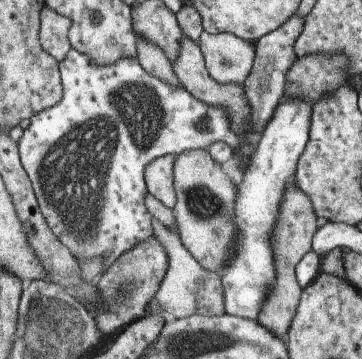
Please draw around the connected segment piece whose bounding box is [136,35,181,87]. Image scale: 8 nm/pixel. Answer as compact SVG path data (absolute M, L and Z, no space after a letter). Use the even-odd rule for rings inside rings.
M137 36L137 61L148 74L155 76L158 80L180 87L178 77L174 72L171 62L166 58L165 52L155 44L145 41Z

